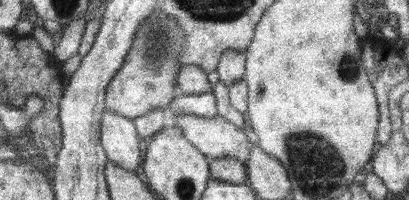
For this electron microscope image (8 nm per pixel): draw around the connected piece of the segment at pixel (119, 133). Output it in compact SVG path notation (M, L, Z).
M106 110L103 116L103 144L110 160L130 171L136 171L141 159L142 136L138 132L135 119Z

